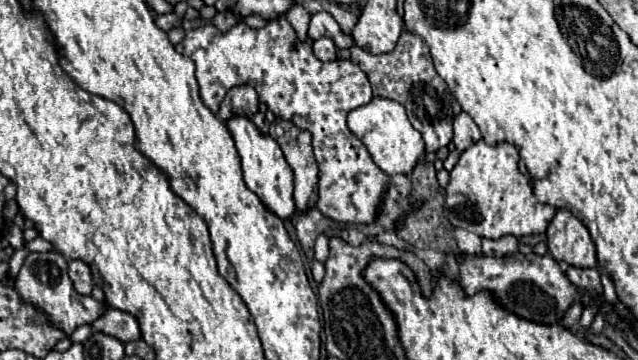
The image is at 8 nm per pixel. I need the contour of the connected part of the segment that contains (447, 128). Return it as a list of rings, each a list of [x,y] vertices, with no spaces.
[[[404,32],[392,52],[378,54],[378,56],[358,46],[352,46],[350,62],[354,62],[356,66],[360,66],[362,72],[366,72],[374,96],[396,100],[406,108],[408,120],[422,134],[428,154],[436,152],[442,146],[448,146],[448,142],[452,140],[452,122],[460,114],[460,104],[448,92],[446,82],[436,74],[432,56],[426,44],[418,36],[414,36],[412,32]]]

